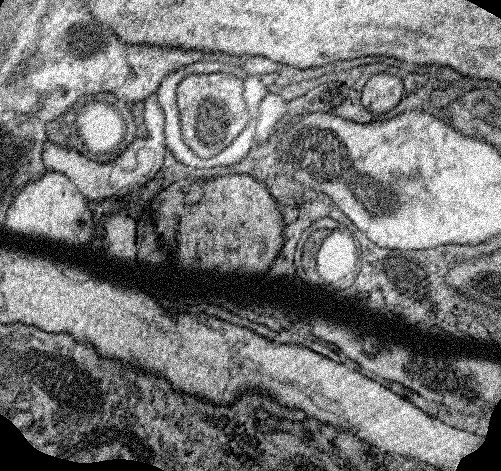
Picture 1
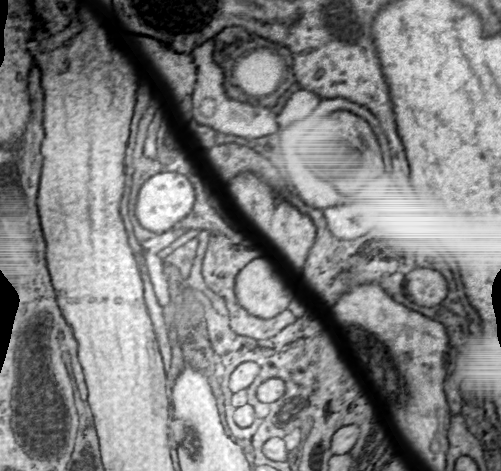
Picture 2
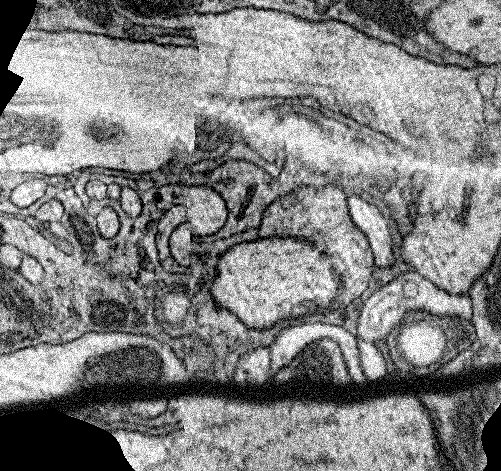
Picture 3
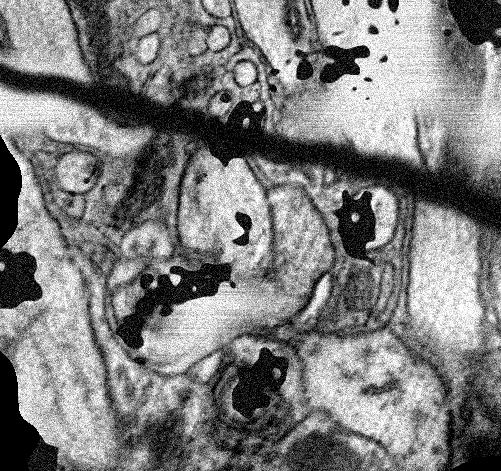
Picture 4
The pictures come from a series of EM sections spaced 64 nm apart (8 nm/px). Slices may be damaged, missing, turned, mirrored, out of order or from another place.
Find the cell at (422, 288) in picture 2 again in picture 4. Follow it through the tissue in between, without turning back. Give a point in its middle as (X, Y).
(76, 172)

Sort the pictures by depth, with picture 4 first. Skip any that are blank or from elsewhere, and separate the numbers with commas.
4, 2, 3, 1

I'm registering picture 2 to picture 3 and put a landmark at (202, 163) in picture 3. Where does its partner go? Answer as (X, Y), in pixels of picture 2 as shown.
(219, 306)

